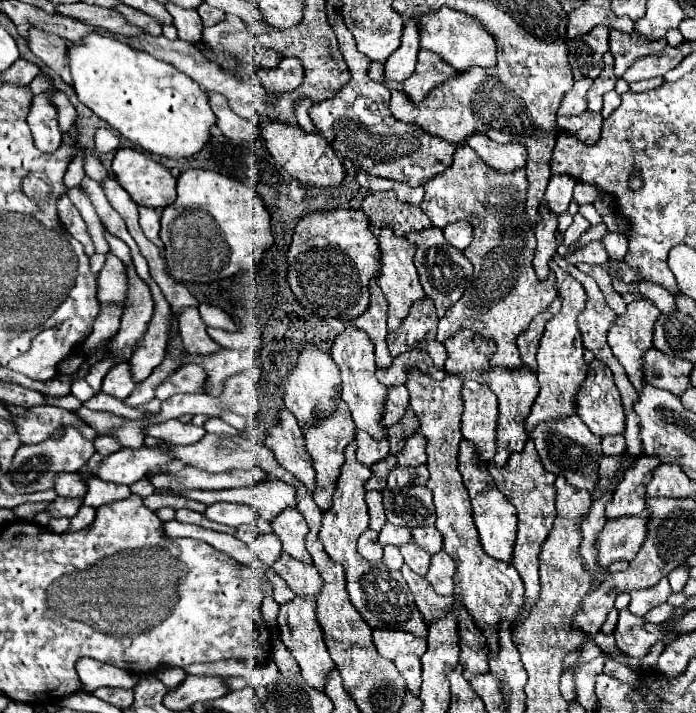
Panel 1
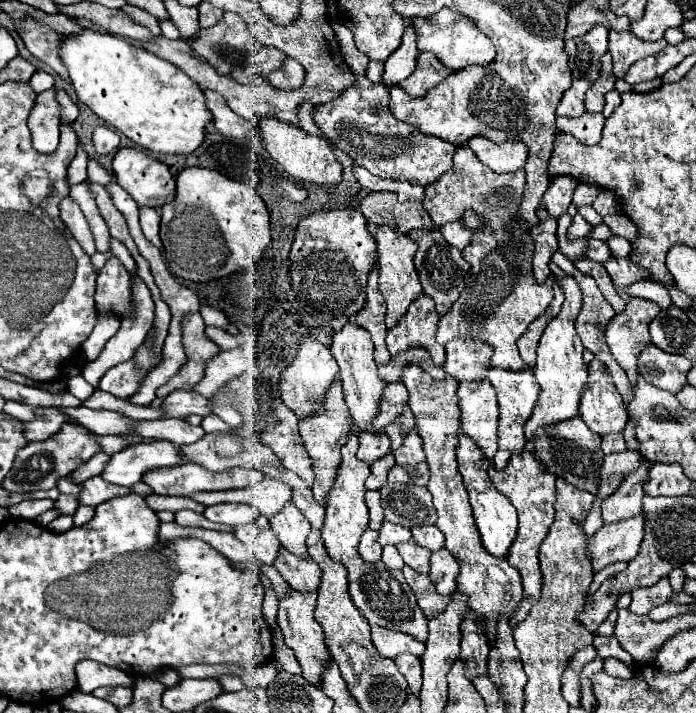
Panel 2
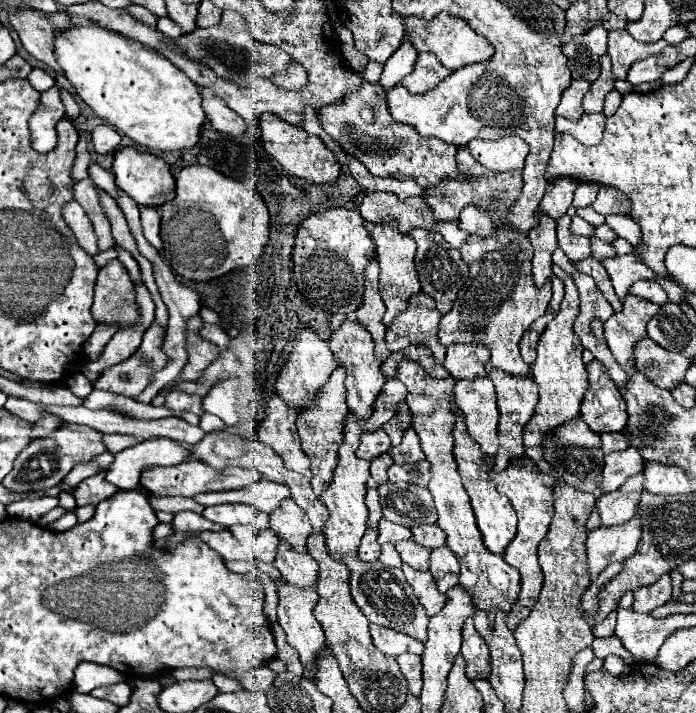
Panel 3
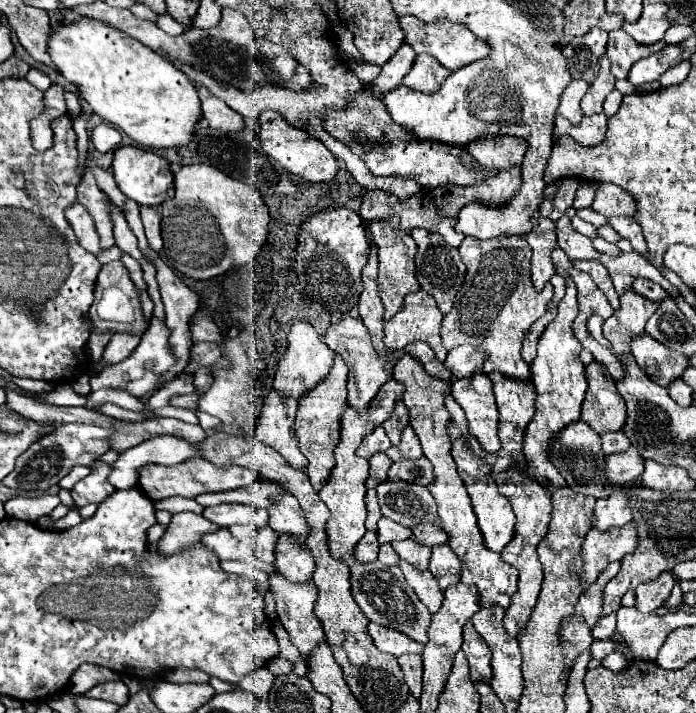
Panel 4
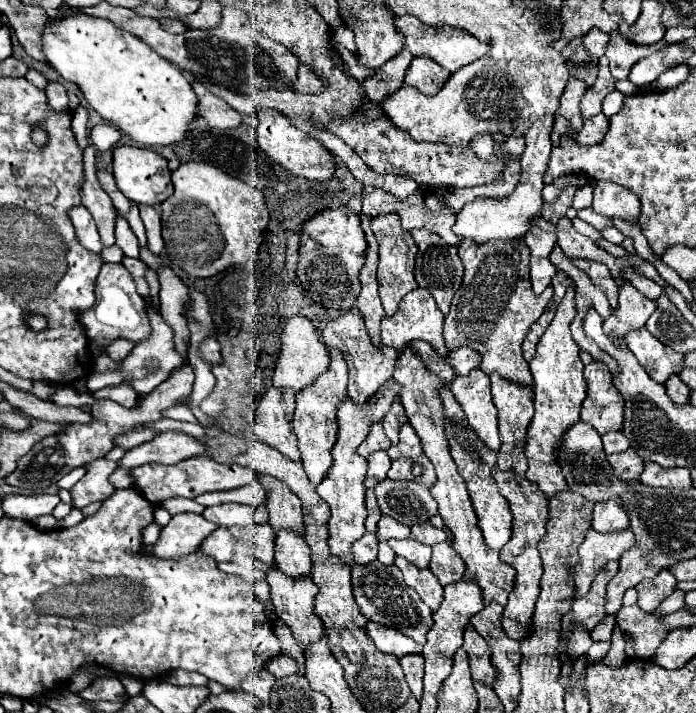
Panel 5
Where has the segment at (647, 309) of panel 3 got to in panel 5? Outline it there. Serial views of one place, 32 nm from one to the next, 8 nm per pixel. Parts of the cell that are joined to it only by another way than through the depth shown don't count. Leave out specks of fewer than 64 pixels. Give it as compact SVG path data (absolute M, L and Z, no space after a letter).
M626 284L620 290L618 308L612 312L610 318L604 320L604 332L612 336L616 332L620 338L624 338L632 330L640 330L648 316L658 308L658 304L644 294L640 294L632 284Z

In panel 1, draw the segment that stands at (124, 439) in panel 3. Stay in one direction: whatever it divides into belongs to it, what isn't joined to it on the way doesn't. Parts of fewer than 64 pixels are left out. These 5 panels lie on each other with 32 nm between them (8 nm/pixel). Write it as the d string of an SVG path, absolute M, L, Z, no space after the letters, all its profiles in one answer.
M98 436L94 440L94 448L96 448L96 454L110 456L118 450L118 444L114 444L114 438L110 438L110 436Z

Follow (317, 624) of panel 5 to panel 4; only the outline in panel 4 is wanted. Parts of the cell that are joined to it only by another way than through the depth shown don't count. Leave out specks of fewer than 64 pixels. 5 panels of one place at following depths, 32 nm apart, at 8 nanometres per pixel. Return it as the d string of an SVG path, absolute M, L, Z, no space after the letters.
M270 574L270 586L276 598L276 612L278 612L278 620L282 622L284 630L290 636L290 642L300 650L302 660L308 662L312 650L324 642L324 630L320 620L314 616L314 602L318 598L318 590L314 588L314 584L290 584L284 576L280 574Z

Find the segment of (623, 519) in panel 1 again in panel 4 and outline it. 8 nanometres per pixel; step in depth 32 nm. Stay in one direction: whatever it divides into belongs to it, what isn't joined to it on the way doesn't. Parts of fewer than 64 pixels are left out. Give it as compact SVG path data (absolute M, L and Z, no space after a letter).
M634 522L605 532L590 529L582 546L584 588L588 588L610 562L621 561L626 554L634 552L636 544L638 530Z

